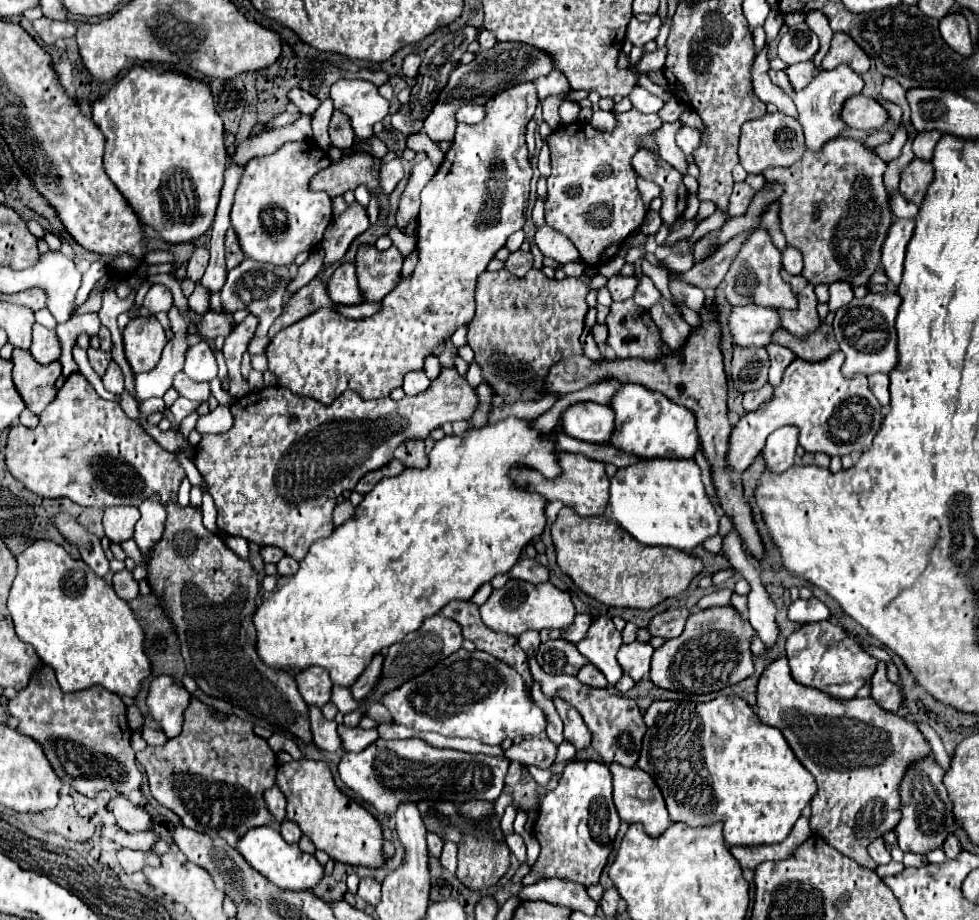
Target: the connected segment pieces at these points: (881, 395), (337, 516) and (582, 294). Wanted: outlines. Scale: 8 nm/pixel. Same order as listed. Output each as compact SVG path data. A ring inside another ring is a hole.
M870 374L868 376L868 380L870 380L870 390L872 390L872 394L880 400L880 404L886 408L888 404L890 404L890 392L888 392L888 384L890 384L890 380L888 380L888 374Z
M344 500L342 504L336 504L336 508L334 508L334 524L336 526L344 524L348 518L352 518L352 514L354 514L354 506L350 504L350 500Z
M532 268L524 278L516 278L506 270L484 272L478 276L476 284L476 314L468 324L468 344L476 354L476 362L482 368L484 380L492 390L504 400L504 404L514 404L518 400L536 400L542 396L542 386L552 364L582 354L580 334L584 330L586 316L586 294L588 294L588 276L580 278L548 278L542 270Z

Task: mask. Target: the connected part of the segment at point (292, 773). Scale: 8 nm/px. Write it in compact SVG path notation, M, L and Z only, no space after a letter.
M306 758L292 760L278 768L276 784L282 786L288 800L286 818L294 820L302 832L310 836L318 850L324 850L330 858L350 866L380 868L386 862L382 852L384 836L380 822L364 806L338 790L326 762Z

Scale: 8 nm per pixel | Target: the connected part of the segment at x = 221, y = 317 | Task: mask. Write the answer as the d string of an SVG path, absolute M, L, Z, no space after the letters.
M208 312L202 320L202 328L198 328L198 332L204 338L218 338L218 336L228 336L232 332L232 322L226 318L226 314L216 314L216 312Z

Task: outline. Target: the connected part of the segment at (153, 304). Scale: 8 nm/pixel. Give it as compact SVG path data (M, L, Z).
M154 284L144 298L144 308L152 314L158 314L158 312L168 312L170 306L172 306L170 290L162 284Z

